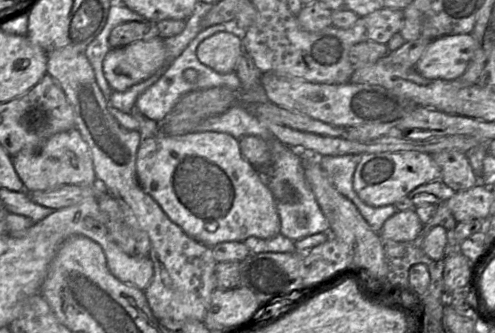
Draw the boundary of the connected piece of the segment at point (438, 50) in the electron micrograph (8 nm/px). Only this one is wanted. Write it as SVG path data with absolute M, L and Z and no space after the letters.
M471 33L441 36L430 41L415 69L428 79L457 80L466 71L475 46Z

